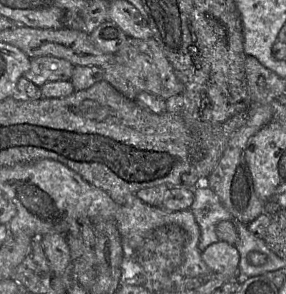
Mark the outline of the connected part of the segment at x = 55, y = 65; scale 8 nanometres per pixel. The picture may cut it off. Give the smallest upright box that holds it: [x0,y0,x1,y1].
[23,56,75,87]

